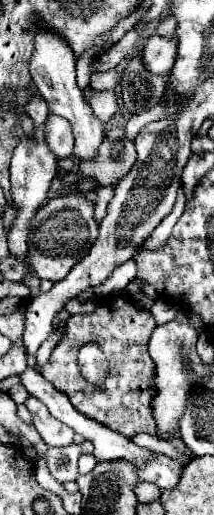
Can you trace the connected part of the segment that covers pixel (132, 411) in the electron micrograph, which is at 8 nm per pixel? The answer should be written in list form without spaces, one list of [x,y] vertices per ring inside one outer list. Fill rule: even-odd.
[[[126,291],[104,297],[92,313],[72,315],[66,321],[66,335],[54,349],[42,375],[58,391],[66,393],[70,403],[86,417],[122,433],[132,439],[138,433],[156,435],[156,421],[152,415],[152,399],[156,395],[154,385],[154,361],[148,353],[148,341],[156,329],[156,321],[150,311],[136,307]],[[96,343],[108,357],[110,369],[104,385],[92,385],[80,375],[78,351],[80,347]]]

